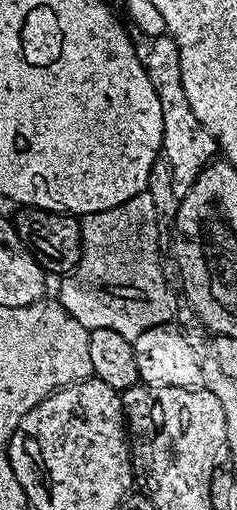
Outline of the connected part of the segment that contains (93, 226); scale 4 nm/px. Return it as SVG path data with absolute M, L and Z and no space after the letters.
M145 190L125 201L124 204L118 204L101 212L95 212L80 220L80 233L84 239L84 249L80 252L80 260L75 268L72 269L70 274L63 277L64 285L60 288L58 302L70 315L78 318L78 322L82 322L82 326L86 329L105 328L106 330L115 330L118 334L126 337L126 339L133 341L138 334L142 334L142 330L150 330L169 319L168 288L164 285L164 272L160 269L160 256L156 253L156 239L160 236L159 230L156 229L156 200L150 193L151 191Z

